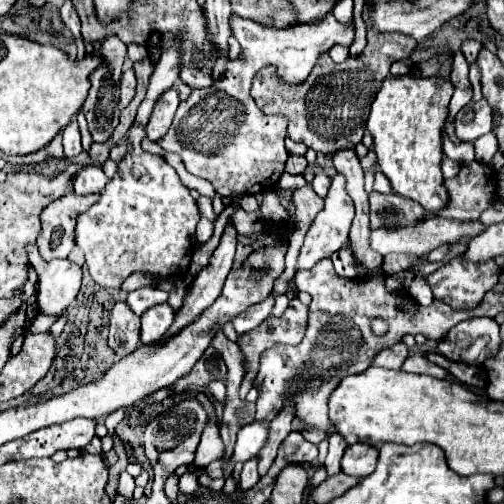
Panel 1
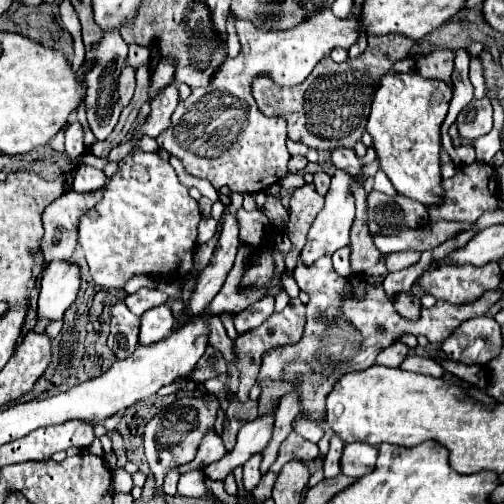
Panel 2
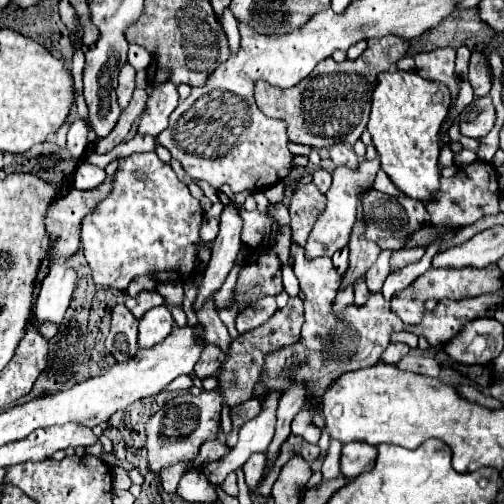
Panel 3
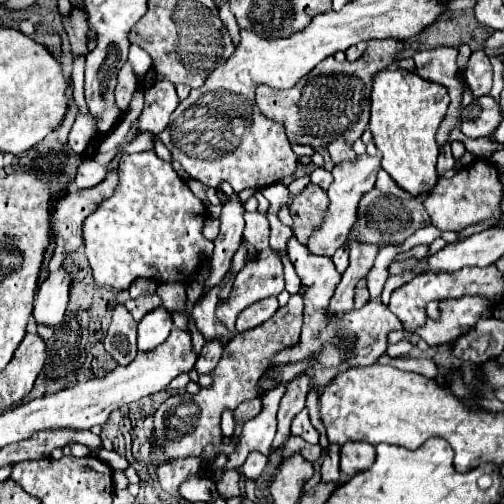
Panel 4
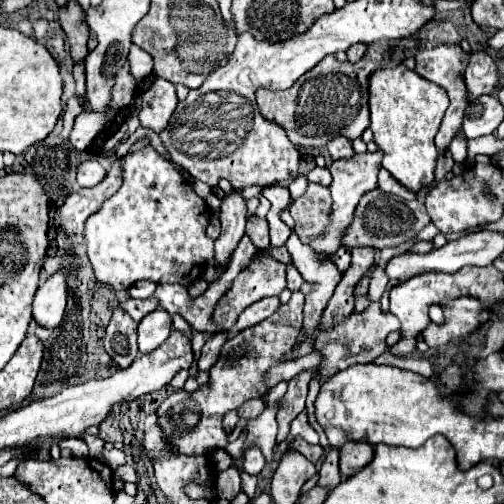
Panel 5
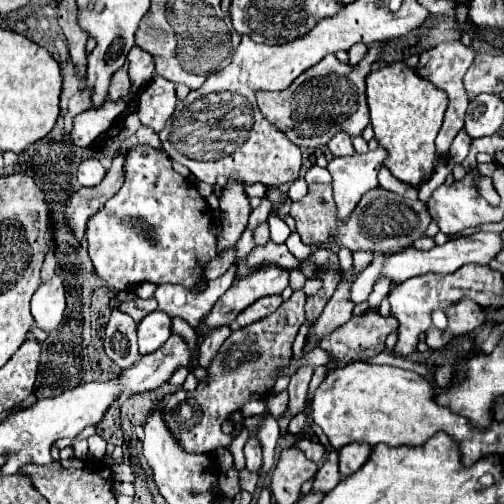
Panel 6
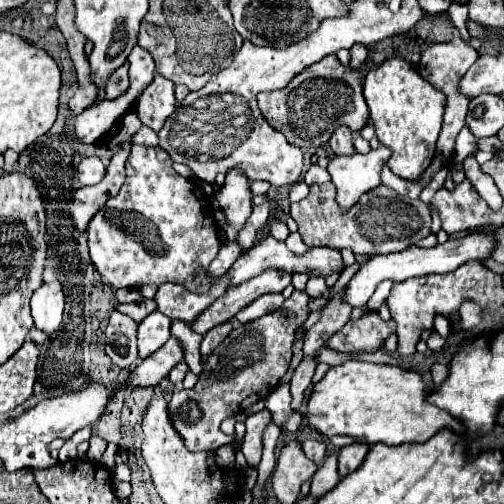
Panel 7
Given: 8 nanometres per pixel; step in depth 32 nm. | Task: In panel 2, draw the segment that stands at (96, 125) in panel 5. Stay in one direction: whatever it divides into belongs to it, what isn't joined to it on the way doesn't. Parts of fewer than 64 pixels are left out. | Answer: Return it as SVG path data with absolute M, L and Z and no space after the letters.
M78 120L70 122L66 126L66 140L64 140L64 150L70 156L70 160L76 160L84 152L84 142L82 142L82 126Z

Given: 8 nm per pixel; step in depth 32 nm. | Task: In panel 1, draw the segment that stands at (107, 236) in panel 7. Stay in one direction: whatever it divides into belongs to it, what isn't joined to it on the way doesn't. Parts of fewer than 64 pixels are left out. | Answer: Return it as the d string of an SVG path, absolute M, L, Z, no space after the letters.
M174 36L172 44L162 50L162 56L150 78L146 98L138 106L136 120L128 130L128 150L118 164L116 176L104 188L100 200L78 216L74 230L76 246L84 252L92 280L104 288L120 288L132 272L148 272L160 278L178 278L190 266L190 236L194 234L200 220L196 200L180 182L172 166L168 166L160 156L144 152L140 146L146 136L144 126L152 114L154 104L166 90L176 86L180 68L180 36Z

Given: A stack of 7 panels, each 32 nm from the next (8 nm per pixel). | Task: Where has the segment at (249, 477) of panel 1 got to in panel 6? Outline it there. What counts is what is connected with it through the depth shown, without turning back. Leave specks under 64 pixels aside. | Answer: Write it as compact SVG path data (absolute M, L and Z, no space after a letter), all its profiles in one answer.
M248 438L244 446L244 456L246 456L246 470L250 472L260 472L262 468L262 448L256 438Z

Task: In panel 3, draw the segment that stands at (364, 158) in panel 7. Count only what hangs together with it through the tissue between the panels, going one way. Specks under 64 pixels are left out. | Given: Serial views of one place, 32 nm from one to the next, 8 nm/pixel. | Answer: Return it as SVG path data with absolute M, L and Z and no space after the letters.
M374 158L374 160L364 160L360 162L360 166L356 170L350 170L346 166L338 166L332 174L332 186L330 190L326 192L326 208L324 212L318 216L310 236L308 236L308 242L304 246L304 256L310 258L318 258L318 256L332 256L336 250L344 248L348 244L348 236L350 236L350 230L354 226L354 220L356 220L356 202L358 202L358 194L360 192L366 192L368 186L374 182L376 178L376 172L380 170L380 160Z

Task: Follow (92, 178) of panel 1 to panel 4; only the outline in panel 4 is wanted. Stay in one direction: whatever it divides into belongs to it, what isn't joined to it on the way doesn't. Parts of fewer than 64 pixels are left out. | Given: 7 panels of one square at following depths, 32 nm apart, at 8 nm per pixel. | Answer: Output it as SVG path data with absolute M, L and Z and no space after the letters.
M82 160L82 164L78 166L76 172L76 184L78 188L92 188L96 184L100 184L106 178L106 168L96 164L94 160Z

